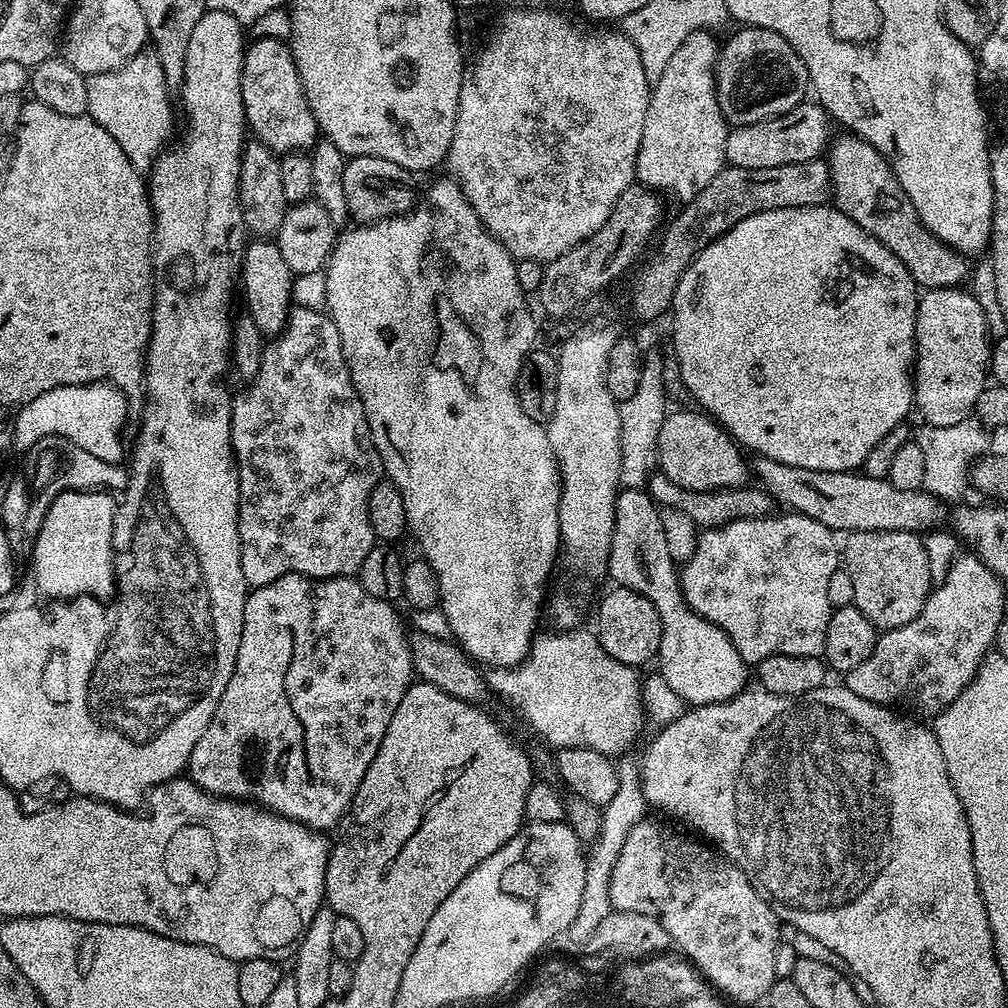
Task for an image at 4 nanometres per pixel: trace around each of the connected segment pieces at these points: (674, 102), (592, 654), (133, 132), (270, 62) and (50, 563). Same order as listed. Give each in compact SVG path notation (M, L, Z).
M708 30L690 34L674 50L666 70L655 77L648 93L636 180L657 194L669 192L679 202L693 200L726 166L724 155L730 125L724 121L716 97L718 44L712 41L712 36Z
M562 630L558 632L558 636L543 636L537 635L532 641L532 649L528 651L528 656L524 663L515 668L498 668L487 673L486 679L488 681L489 689L493 693L496 692L504 700L509 700L514 707L520 708L522 715L528 719L528 724L545 740L548 744L553 744L553 749L559 750L562 748L585 748L586 750L598 750L598 754L603 756L610 756L613 758L620 758L625 755L624 752L636 740L642 726L646 724L646 713L644 711L644 689L642 687L642 676L635 668L631 668L629 664L618 662L618 658L610 658L610 654L606 654L606 650L602 650L600 645L600 638L595 631L588 630L588 632L576 632L577 630Z
M143 50L121 68L89 75L87 82L87 115L98 122L98 126L102 126L102 130L118 142L118 146L122 146L133 168L151 169L156 157L165 151L169 143L168 135L172 132L172 104L168 101L170 93L155 51Z
M264 36L247 45L242 62L242 102L244 103L244 119L259 143L265 144L271 152L287 154L303 152L311 149L318 139L316 119L306 102L306 94L302 90L302 82L298 74L298 66L292 57L291 47L272 36Z
M63 489L49 503L42 526L35 533L32 548L32 582L68 599L91 596L108 600L115 593L114 500L104 490Z

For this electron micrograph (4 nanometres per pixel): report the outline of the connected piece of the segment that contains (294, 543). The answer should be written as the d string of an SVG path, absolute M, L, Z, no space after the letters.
M298 308L291 309L288 324L284 327L283 332L275 337L273 346L265 347L264 361L262 362L262 370L258 370L258 374L247 385L245 392L236 392L232 402L232 454L236 461L236 469L240 475L240 521L238 522L238 530L240 531L240 553L242 554L242 574L246 578L246 582L252 588L261 588L270 582L274 582L278 578L288 576L291 572L298 573L299 576L311 576L313 580L331 580L333 578L352 578L357 575L362 566L362 562L366 558L366 554L370 554L370 550L377 543L376 535L372 529L372 523L368 517L368 495L374 490L374 486L379 484L384 472L384 464L380 461L378 450L372 441L372 435L368 429L368 419L364 413L362 402L358 398L358 390L354 386L354 382L350 378L350 370L346 366L346 358L342 354L342 338L338 338L338 326L334 326L331 316L327 311L318 308Z

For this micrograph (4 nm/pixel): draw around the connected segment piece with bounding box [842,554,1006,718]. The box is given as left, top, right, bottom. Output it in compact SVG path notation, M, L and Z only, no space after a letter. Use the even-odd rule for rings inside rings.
M967 555L956 556L945 580L933 587L922 606L922 614L918 614L914 622L906 622L906 626L898 626L877 635L870 658L866 658L862 666L854 666L854 670L843 673L843 687L858 694L858 698L866 698L866 702L899 710L916 718L939 716L942 710L946 710L946 706L950 706L950 702L954 702L954 698L958 698L958 694L962 694L962 690L975 678L984 657L993 651L998 626L1006 619L1005 584L981 562L979 556Z

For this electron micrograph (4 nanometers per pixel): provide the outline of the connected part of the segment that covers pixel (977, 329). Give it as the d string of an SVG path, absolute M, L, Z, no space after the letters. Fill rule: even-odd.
M960 286L927 289L916 302L914 408L920 411L920 420L934 426L951 426L971 417L989 380L987 322L971 291Z

